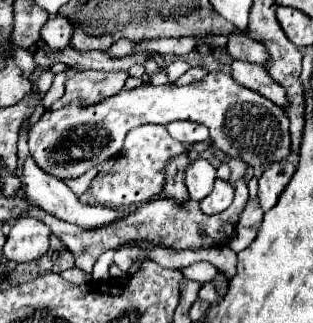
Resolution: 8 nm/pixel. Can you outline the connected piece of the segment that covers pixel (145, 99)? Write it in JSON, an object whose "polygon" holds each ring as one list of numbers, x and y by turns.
{"polygon":[[223,71,209,73,201,81,185,87,155,87,145,83,131,91,119,91,97,105,81,107,79,103,71,103,59,111,45,111,29,131,29,151,35,163,47,173,59,179,73,179,83,175,93,165,113,157,133,127,143,123,167,125,177,119,197,121,209,127,211,133,217,131,217,137,211,137,213,147,227,157,243,159,243,163,249,167,267,167,291,155,289,119,283,107,271,103,251,89,237,85,231,75]]}

